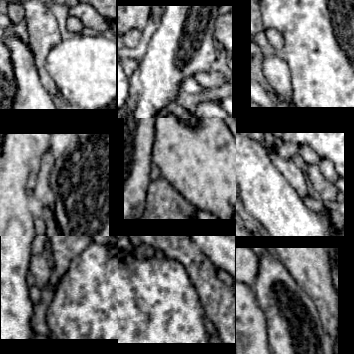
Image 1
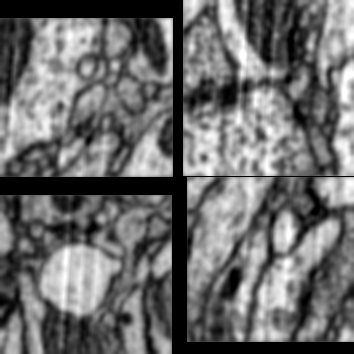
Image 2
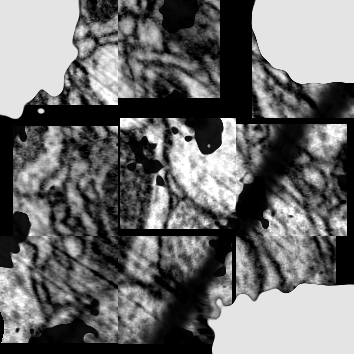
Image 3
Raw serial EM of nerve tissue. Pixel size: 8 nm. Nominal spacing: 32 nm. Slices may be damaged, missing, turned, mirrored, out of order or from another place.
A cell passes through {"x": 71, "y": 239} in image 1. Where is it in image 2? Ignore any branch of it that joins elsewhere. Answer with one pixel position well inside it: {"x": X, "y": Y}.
{"x": 294, "y": 87}

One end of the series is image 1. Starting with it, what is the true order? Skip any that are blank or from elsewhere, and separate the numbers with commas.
1, 2, 3

